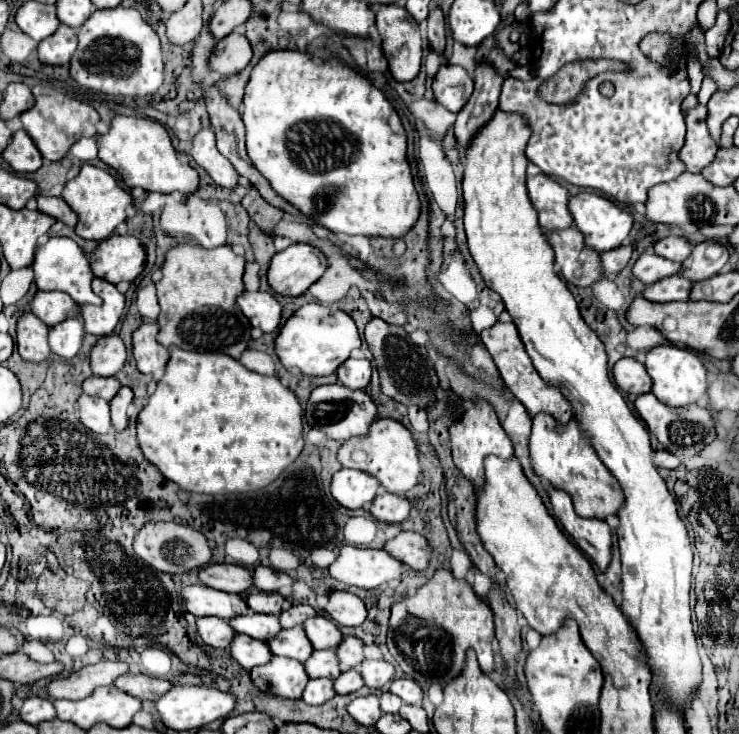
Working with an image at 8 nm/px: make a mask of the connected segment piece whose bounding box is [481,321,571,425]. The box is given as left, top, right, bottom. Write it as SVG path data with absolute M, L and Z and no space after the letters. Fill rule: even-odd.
M497 321L491 329L485 329L481 331L481 341L483 345L487 347L487 351L491 353L501 377L503 377L503 383L507 385L507 389L525 405L525 409L529 411L529 415L537 415L537 413L549 413L555 417L557 423L565 425L571 421L571 405L569 401L559 393L559 389L553 389L551 385L547 385L539 373L535 371L527 351L525 351L525 345L517 333L517 327L513 323L501 323Z

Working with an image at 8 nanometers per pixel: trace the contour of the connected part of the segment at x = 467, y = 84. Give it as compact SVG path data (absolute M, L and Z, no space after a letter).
M443 65L433 79L435 101L449 111L459 111L473 93L473 79L459 65Z

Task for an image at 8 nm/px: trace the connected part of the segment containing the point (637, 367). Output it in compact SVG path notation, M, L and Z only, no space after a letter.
M619 359L613 365L613 379L615 385L625 393L641 395L651 391L651 377L645 371L645 365L637 359Z

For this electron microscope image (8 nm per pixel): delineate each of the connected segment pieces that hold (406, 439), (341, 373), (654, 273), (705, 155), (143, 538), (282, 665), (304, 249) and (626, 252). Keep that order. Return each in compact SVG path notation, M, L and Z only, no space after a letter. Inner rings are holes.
M375 419L367 435L347 439L339 447L337 459L343 467L359 469L373 475L389 493L395 495L407 495L419 483L419 475L421 475L421 465L419 465L417 445L413 441L413 435L407 427L403 427L395 419Z
M349 357L339 365L337 377L349 389L365 389L371 381L371 363L365 357Z
M643 253L633 265L633 275L641 283L651 285L667 275L675 275L679 269L681 269L681 265L675 265L673 261L667 261L655 253Z
M697 103L693 109L685 113L686 135L683 149L681 149L681 161L685 161L687 171L701 173L703 167L707 167L719 149L715 139L711 137L707 129L707 107Z
M147 523L135 537L135 553L151 567L163 573L185 573L195 567L205 567L211 561L211 549L201 531L179 523Z
M273 657L271 663L255 667L251 671L251 679L261 691L285 699L301 699L303 689L309 681L303 663L291 657Z
M293 243L271 259L267 281L271 289L285 297L303 295L327 269L325 259L307 243Z
M625 243L625 245L617 247L617 249L611 249L611 251L601 253L599 259L601 259L603 273L605 273L605 275L615 275L615 273L619 273L619 271L629 263L629 259L631 259L631 251L633 251L631 245Z

